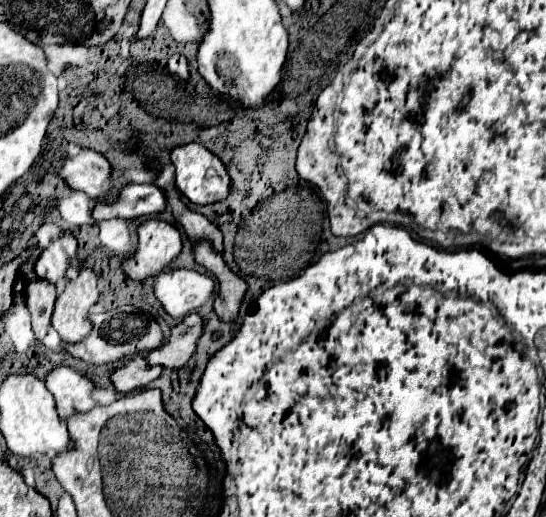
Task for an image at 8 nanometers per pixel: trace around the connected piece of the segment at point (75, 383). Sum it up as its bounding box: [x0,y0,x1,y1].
[46,367,98,421]

